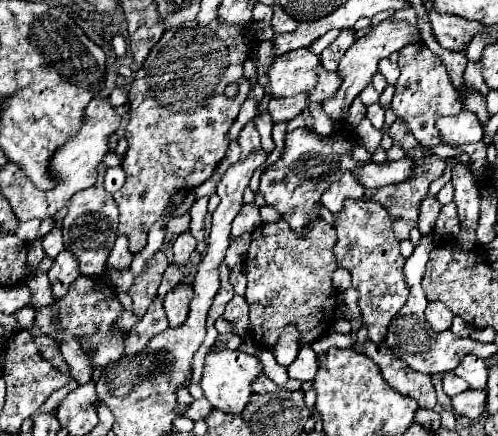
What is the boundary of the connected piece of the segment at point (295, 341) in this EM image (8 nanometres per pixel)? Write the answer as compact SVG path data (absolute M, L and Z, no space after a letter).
M284 329L280 335L280 341L277 341L272 353L279 365L288 367L297 357L298 351L301 349L300 335L296 333L296 329Z

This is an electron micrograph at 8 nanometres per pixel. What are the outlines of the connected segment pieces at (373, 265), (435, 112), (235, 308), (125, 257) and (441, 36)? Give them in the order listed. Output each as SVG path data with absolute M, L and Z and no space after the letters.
M346 199L342 211L334 215L336 245L334 255L338 267L344 267L352 275L352 287L360 293L358 307L362 321L368 329L368 339L378 343L384 339L390 319L400 311L408 299L408 287L402 275L404 257L400 253L400 243L392 231L390 215L374 199Z
M412 43L400 51L398 57L400 77L396 81L396 93L394 93L394 113L396 117L404 119L424 147L434 147L440 143L436 137L438 131L434 127L436 119L444 115L458 115L462 111L462 103L458 103L458 93L448 77L448 71L438 55L434 55L424 43Z
M234 295L232 301L226 305L226 311L224 311L224 317L228 321L234 323L236 331L238 333L246 333L250 323L248 323L248 303L242 295Z
M118 235L114 247L112 247L110 255L108 255L106 267L126 271L130 267L130 261L132 261L132 253L128 251L128 239L126 239L126 235Z
M428 7L426 13L430 19L432 35L444 49L464 51L466 45L472 41L472 37L482 31L480 23L458 19L456 15L442 15L438 11L432 11L432 7Z

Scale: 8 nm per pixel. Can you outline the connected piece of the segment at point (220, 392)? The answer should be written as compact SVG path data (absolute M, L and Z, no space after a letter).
M228 347L216 351L208 351L206 355L206 363L204 363L204 375L202 375L202 389L204 389L204 397L212 403L212 407L226 411L226 413L242 413L242 409L246 407L250 395L252 395L252 387L250 383L254 381L254 377L262 373L262 365L254 355L248 355L244 351L230 351Z

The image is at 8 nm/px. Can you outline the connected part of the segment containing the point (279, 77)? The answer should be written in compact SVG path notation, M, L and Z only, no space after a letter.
M294 49L286 55L278 55L266 73L270 99L284 99L310 91L316 85L318 61L320 57L306 49Z

